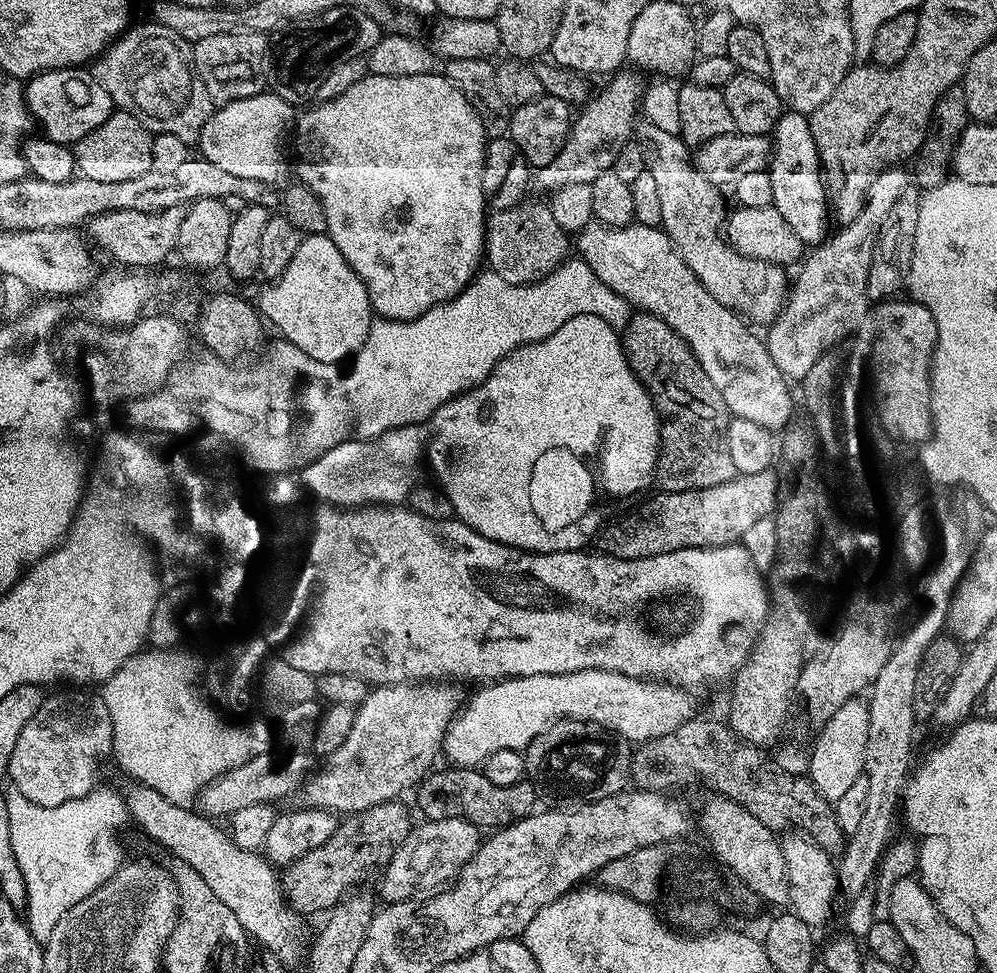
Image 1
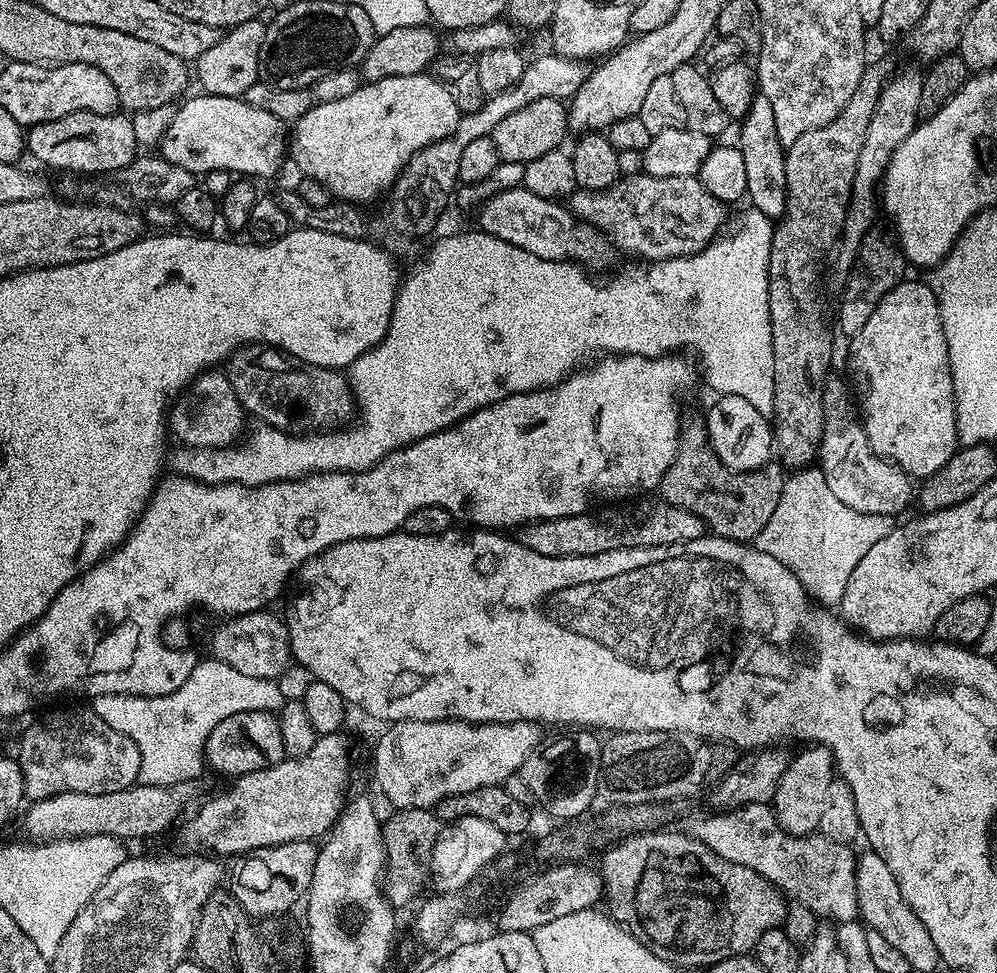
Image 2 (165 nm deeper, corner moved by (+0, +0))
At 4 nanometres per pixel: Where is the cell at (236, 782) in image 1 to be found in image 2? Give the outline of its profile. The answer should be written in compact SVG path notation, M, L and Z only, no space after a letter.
M196 780L174 783L169 788L137 782L126 790L114 790L114 794L58 794L35 801L32 809L29 807L23 813L24 828L32 842L71 840L74 836L114 836L121 842L144 840L147 836L162 835L183 817L182 812L200 790L198 785Z

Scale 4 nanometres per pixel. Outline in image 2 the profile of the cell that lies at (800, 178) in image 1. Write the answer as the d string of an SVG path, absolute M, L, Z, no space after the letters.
M756 95L754 102L750 102L750 110L739 121L740 140L738 147L746 162L747 199L751 207L762 214L773 218L784 215L786 206L786 162L784 161L785 145L778 138L778 130L774 124L774 106L770 106L770 98Z

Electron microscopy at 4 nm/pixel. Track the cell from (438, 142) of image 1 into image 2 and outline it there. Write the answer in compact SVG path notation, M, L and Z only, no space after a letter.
M421 74L410 77L384 77L380 81L372 83L361 83L358 90L354 90L354 94L346 94L346 98L338 98L330 102L316 102L313 103L312 109L308 111L301 120L295 121L293 130L290 132L290 160L296 163L296 168L307 179L317 180L322 182L322 186L326 186L328 191L332 193L337 200L348 200L352 204L359 204L361 206L368 206L375 196L383 197L385 193L391 189L392 185L396 183L400 172L407 164L410 157L415 152L418 152L438 142L439 140L447 140L449 136L453 135L456 130L456 123L460 120L461 113L458 106L454 102L454 98L450 94L450 90L446 90L446 86L441 80L436 79L432 74Z

